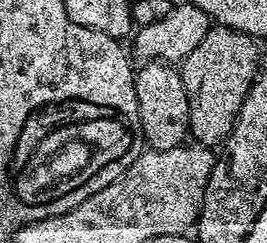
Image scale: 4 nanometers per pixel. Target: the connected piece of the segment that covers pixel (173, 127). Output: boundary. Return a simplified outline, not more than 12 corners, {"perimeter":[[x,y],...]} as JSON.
{"perimeter":[[156,59],[135,72],[146,147],[180,147],[191,131],[180,69]]}

